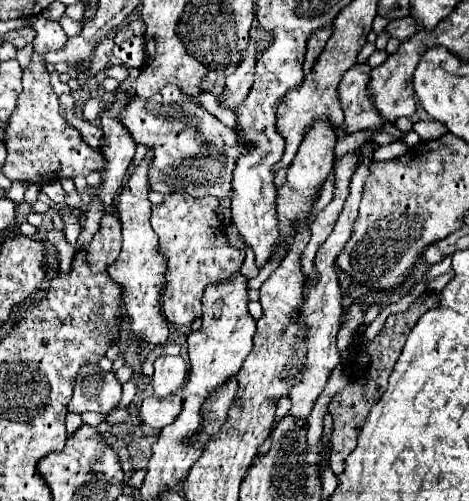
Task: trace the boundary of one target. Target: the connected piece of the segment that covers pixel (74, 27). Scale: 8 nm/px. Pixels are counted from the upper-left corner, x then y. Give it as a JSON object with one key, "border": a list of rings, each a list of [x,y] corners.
{"border":[[[62,16],[62,18],[60,18],[60,26],[66,30],[66,34],[68,34],[70,38],[82,32],[82,22],[74,22],[74,20],[66,18],[66,16]]]}

